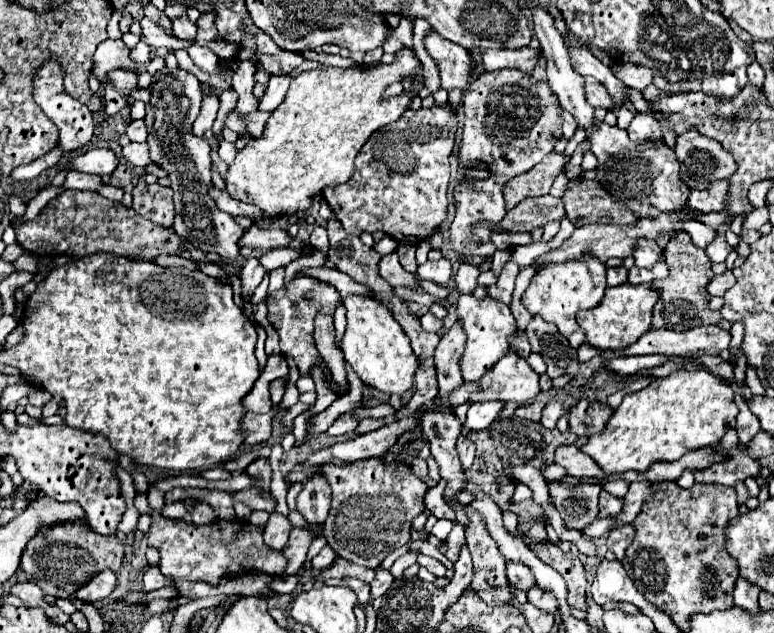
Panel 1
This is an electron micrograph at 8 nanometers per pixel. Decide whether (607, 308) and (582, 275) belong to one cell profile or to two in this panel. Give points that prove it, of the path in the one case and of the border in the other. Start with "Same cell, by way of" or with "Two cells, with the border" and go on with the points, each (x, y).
Two cells, with the border (586, 342), (585, 333), (580, 325), (578, 325), (576, 315), (581, 310), (597, 307), (598, 303), (604, 298), (604, 293), (609, 286)

